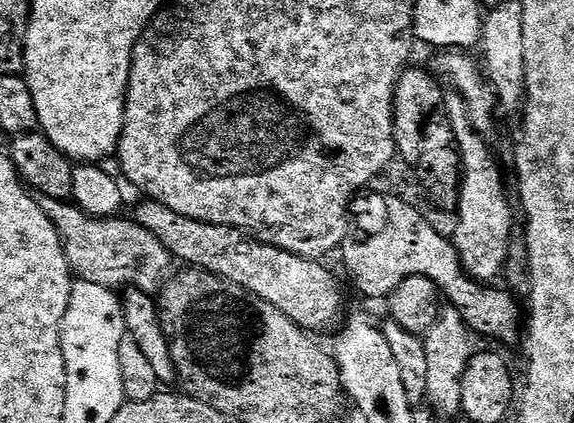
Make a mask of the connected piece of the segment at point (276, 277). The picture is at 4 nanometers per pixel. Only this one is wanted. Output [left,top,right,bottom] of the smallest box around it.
[131,199,345,333]

